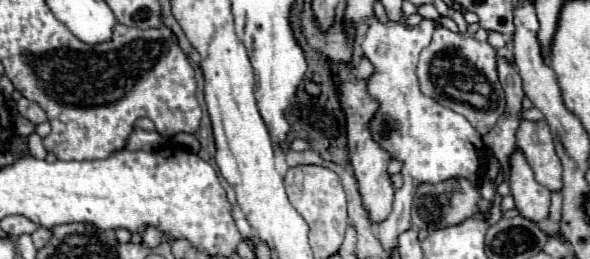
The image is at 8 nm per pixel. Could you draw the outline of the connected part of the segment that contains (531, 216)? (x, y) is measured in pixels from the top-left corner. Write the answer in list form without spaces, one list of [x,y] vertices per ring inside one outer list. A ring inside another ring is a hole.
[[[513,151],[513,157],[511,157],[509,185],[511,185],[511,195],[515,199],[515,207],[519,215],[523,215],[533,223],[549,219],[551,191],[535,181],[531,167],[517,151]]]

